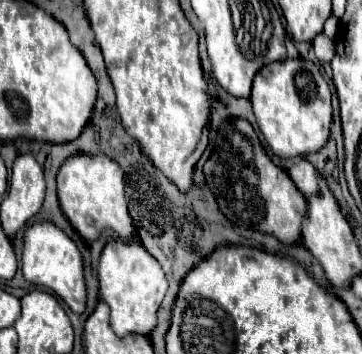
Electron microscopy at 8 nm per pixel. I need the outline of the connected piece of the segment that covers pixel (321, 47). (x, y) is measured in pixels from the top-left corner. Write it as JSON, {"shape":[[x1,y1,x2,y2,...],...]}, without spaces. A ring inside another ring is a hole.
{"shape":[[320,33,312,41,312,47,314,47,314,53,316,53,318,61,332,61,332,55,334,55,334,41,332,39,328,39,326,35]]}

